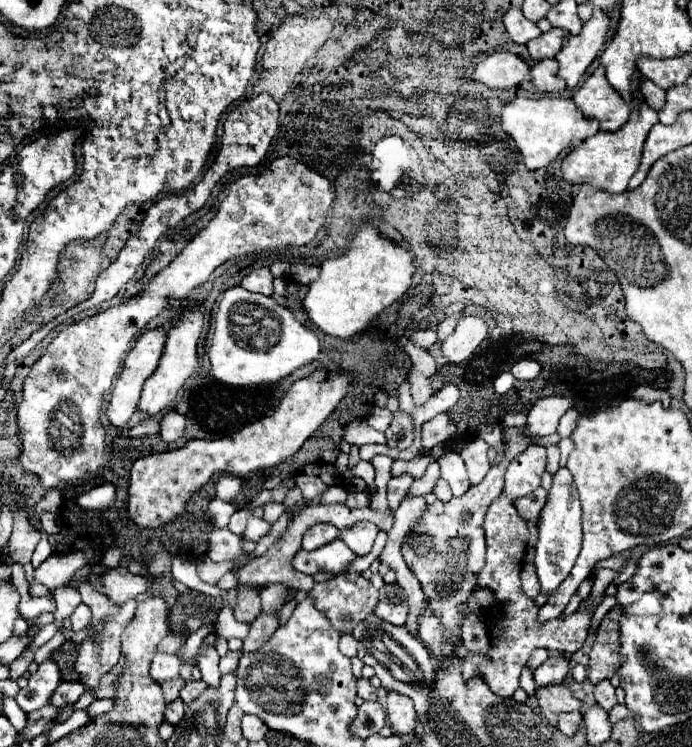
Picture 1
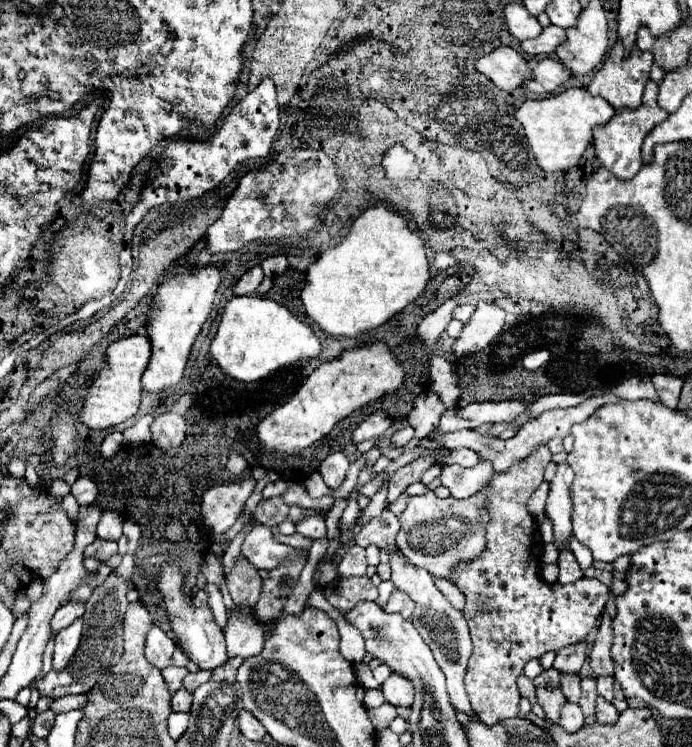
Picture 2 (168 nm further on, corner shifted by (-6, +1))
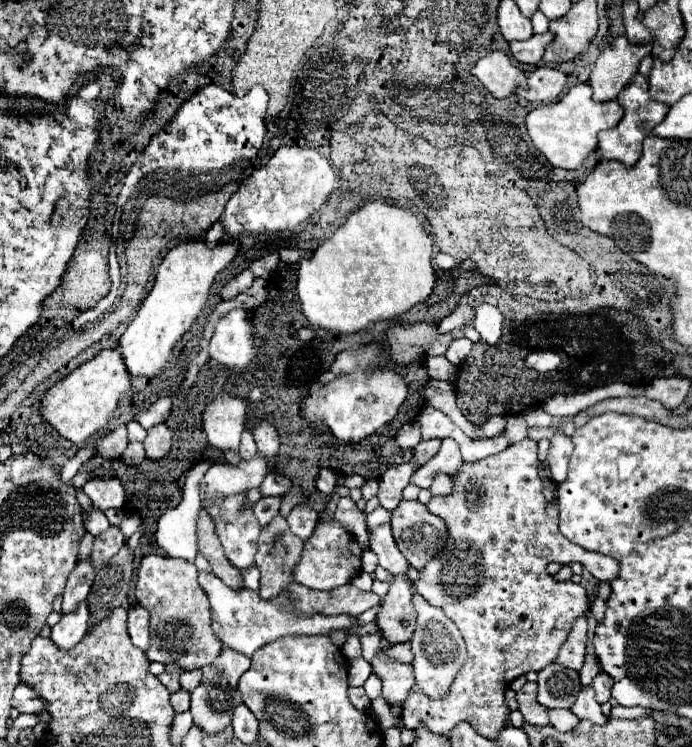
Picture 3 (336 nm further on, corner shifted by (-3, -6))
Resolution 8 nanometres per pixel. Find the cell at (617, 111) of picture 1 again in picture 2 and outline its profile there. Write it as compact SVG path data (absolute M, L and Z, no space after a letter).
M615 43L611 53L607 55L603 67L593 75L593 79L589 81L587 85L587 91L591 95L599 95L603 99L609 101L609 105L615 109L615 111L621 111L621 109L637 109L641 105L641 95L643 95L643 89L649 81L649 71L651 71L651 65L653 65L653 55L649 51L639 51L637 47L633 47L633 53L625 59L625 49L621 43Z

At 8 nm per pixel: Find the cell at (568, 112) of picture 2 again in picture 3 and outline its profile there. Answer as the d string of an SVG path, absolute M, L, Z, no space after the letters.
M576 84L568 90L568 94L562 100L532 110L526 116L526 128L534 146L548 158L552 166L564 170L576 170L586 160L586 156L592 150L596 150L598 144L596 134L600 130L614 128L622 120L622 114L624 110L618 104L618 100L594 102L590 84Z

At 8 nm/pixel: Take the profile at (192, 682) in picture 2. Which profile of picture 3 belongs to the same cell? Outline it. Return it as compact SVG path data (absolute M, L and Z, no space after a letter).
M198 668L198 670L182 672L182 676L180 676L180 684L182 684L182 688L188 690L188 692L192 692L192 690L200 684L200 680L202 680L202 670L200 670L200 668Z

